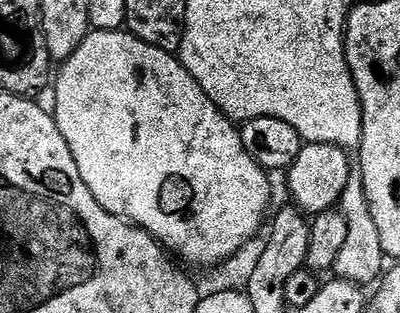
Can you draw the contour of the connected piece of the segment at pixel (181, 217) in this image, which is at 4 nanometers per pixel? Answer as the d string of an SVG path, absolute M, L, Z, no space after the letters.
M90 31L75 51L75 55L68 57L58 69L61 70L55 73L57 90L53 93L51 112L57 118L57 126L63 139L67 139L67 147L71 147L75 167L79 167L79 175L83 175L83 183L87 183L91 195L95 195L99 207L103 207L111 215L123 217L126 221L132 221L134 225L147 230L174 258L180 259L186 266L217 265L220 261L235 256L256 235L257 228L265 217L265 208L269 205L270 174L262 165L255 163L251 155L247 155L247 147L243 147L240 128L226 113L221 113L219 107L215 107L215 103L211 103L203 87L195 83L195 79L182 67L180 60L174 54L159 47L151 47L151 43L143 43L143 39L134 37L128 31L111 33Z

